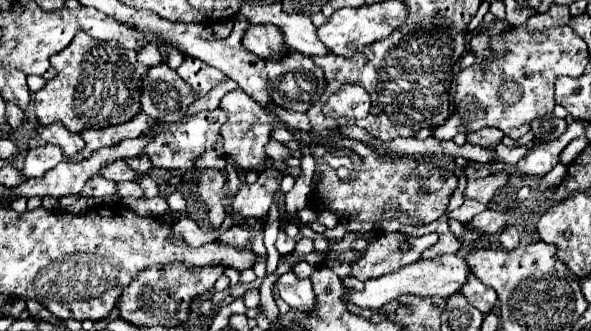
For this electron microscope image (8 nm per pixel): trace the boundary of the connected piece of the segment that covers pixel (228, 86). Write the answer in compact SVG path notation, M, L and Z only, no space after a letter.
M227 78L225 82L221 82L219 86L215 86L207 96L197 98L197 100L189 106L187 116L193 116L193 114L197 114L197 112L201 112L201 110L215 110L215 108L219 108L221 98L223 98L227 92L235 90L235 88L237 88L237 84L235 84L231 78Z

